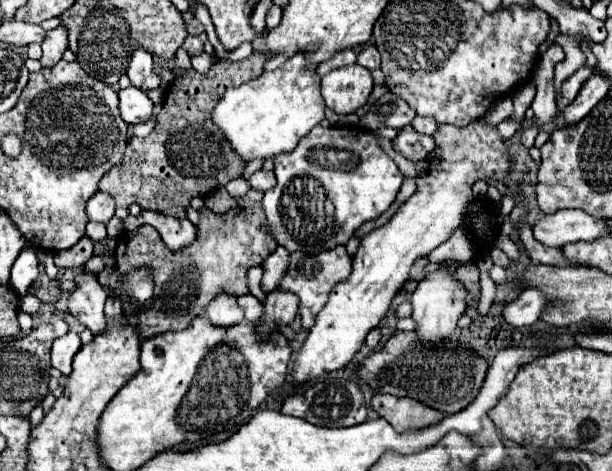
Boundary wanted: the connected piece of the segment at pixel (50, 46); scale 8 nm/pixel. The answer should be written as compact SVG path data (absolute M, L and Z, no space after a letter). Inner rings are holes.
M57 26L55 30L47 32L45 40L41 42L41 46L43 46L41 64L43 66L55 66L61 60L63 52L67 50L67 36L65 34L67 34L67 30L63 26ZM57 32L59 32L59 36L57 36Z

